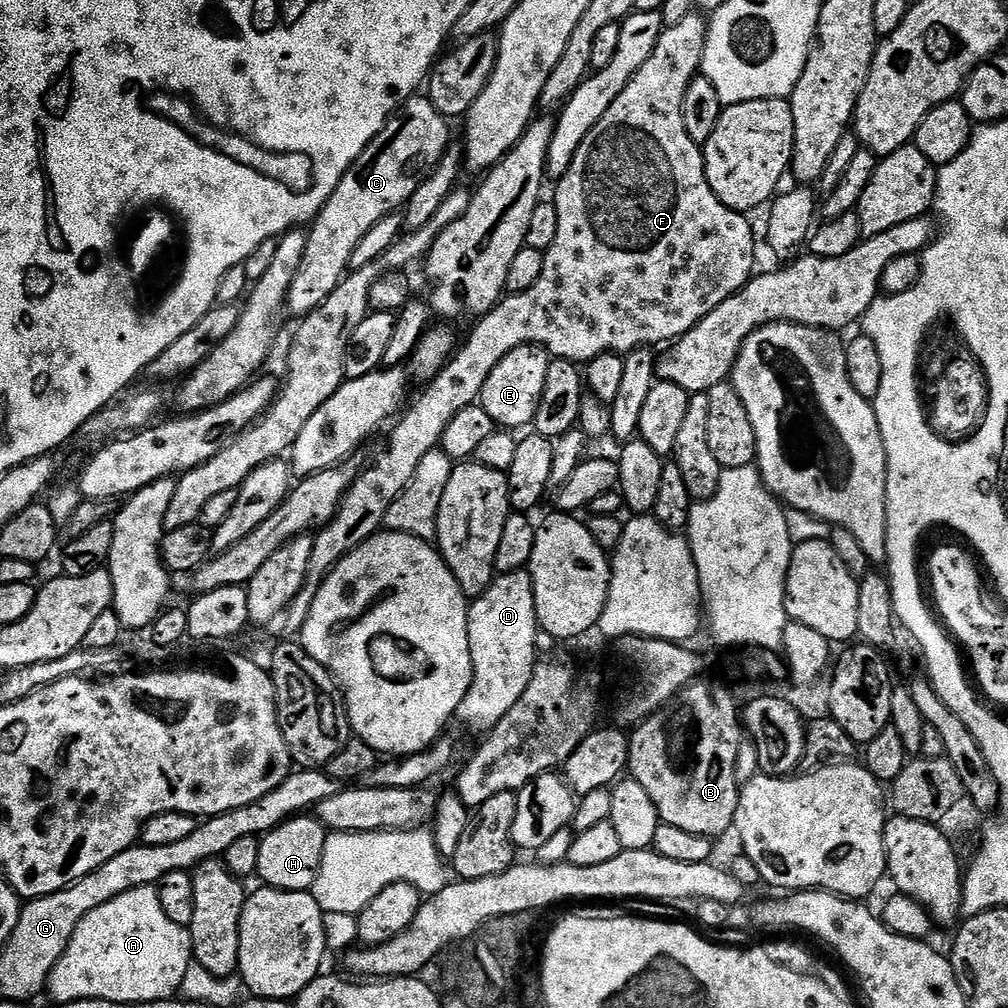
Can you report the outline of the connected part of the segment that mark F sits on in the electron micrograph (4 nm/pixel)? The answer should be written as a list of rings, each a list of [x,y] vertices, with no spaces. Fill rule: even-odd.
[[[700,14],[682,18],[682,22],[678,22],[678,26],[665,28],[654,46],[654,54],[650,54],[650,58],[646,58],[642,70],[638,70],[638,74],[634,74],[634,78],[630,78],[626,90],[622,90],[622,94],[618,94],[618,98],[614,98],[610,110],[606,110],[606,114],[602,114],[602,118],[594,126],[594,130],[590,130],[590,134],[586,134],[582,146],[578,146],[578,150],[574,154],[572,164],[568,167],[568,173],[559,177],[557,183],[560,185],[556,188],[554,203],[558,210],[558,234],[554,238],[554,246],[550,246],[544,253],[544,269],[541,276],[538,277],[538,282],[534,282],[534,286],[530,286],[530,290],[525,292],[513,292],[505,295],[495,308],[489,310],[486,315],[479,317],[471,325],[471,328],[473,327],[472,333],[465,340],[463,337],[462,343],[453,351],[452,359],[445,364],[435,378],[423,385],[424,393],[416,401],[413,399],[403,409],[399,419],[391,425],[393,428],[388,440],[382,441],[377,446],[376,453],[369,460],[366,460],[366,466],[361,467],[360,475],[346,490],[340,502],[340,508],[336,512],[336,517],[329,520],[323,528],[315,533],[310,550],[308,573],[304,579],[304,589],[288,603],[286,609],[286,621],[288,620],[290,627],[296,628],[296,630],[303,629],[306,618],[310,614],[310,606],[320,589],[320,583],[331,574],[334,565],[346,554],[350,554],[358,546],[362,546],[362,542],[366,542],[384,528],[386,510],[390,510],[390,506],[394,506],[396,499],[406,490],[410,478],[414,478],[414,470],[418,470],[418,462],[422,462],[422,458],[426,458],[426,454],[430,454],[430,450],[440,447],[440,438],[446,430],[446,426],[454,418],[454,414],[458,414],[458,410],[466,410],[466,406],[479,401],[482,386],[486,382],[486,378],[490,378],[490,370],[494,370],[494,366],[498,366],[498,362],[502,362],[502,358],[506,358],[506,354],[510,354],[510,350],[518,350],[518,346],[523,344],[537,344],[539,348],[544,348],[548,355],[553,358],[587,362],[607,352],[627,354],[645,346],[664,343],[667,345],[669,342],[679,340],[695,324],[702,322],[702,318],[706,318],[706,314],[710,314],[710,310],[722,306],[722,302],[726,302],[726,298],[730,298],[752,279],[754,275],[752,267],[756,264],[756,240],[752,237],[752,224],[748,221],[749,217],[745,213],[734,211],[716,197],[704,173],[704,153],[701,145],[694,143],[690,134],[686,134],[686,122],[682,122],[682,102],[686,98],[686,90],[690,86],[690,82],[701,71],[704,62],[704,43],[707,37],[708,25],[705,17]]]

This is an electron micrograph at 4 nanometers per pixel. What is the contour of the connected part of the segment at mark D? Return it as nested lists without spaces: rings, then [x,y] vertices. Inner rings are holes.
[[[501,572],[482,595],[468,605],[468,633],[472,659],[472,685],[458,706],[456,716],[468,728],[487,734],[526,694],[538,662],[536,603],[532,573]]]

